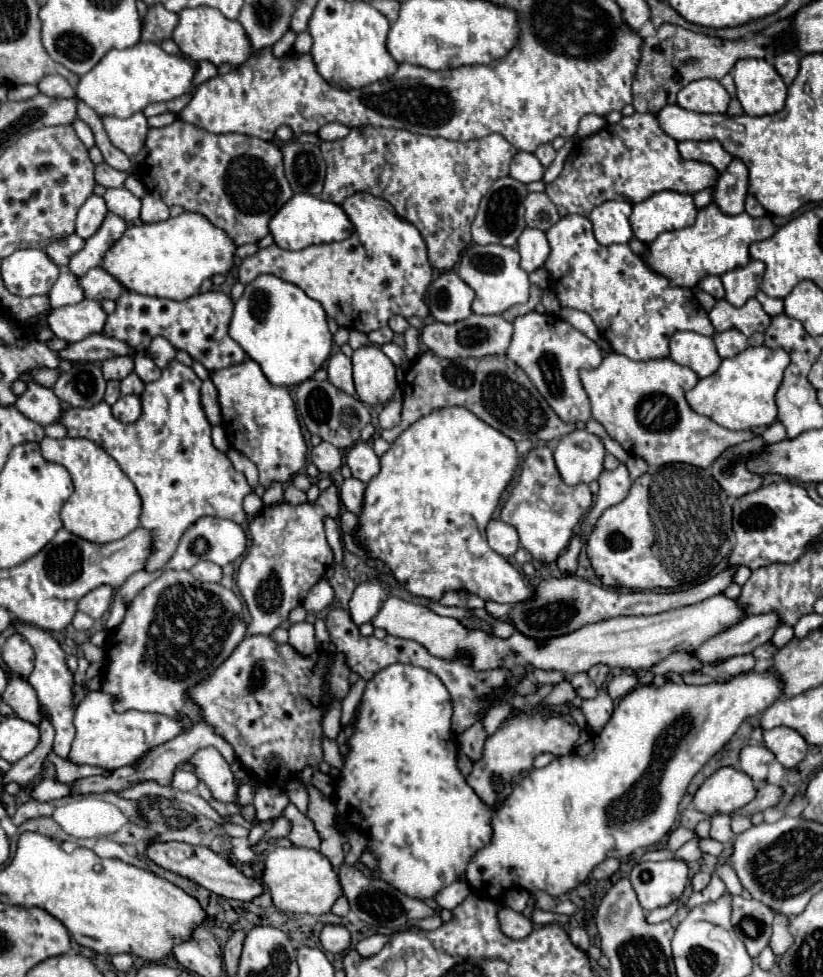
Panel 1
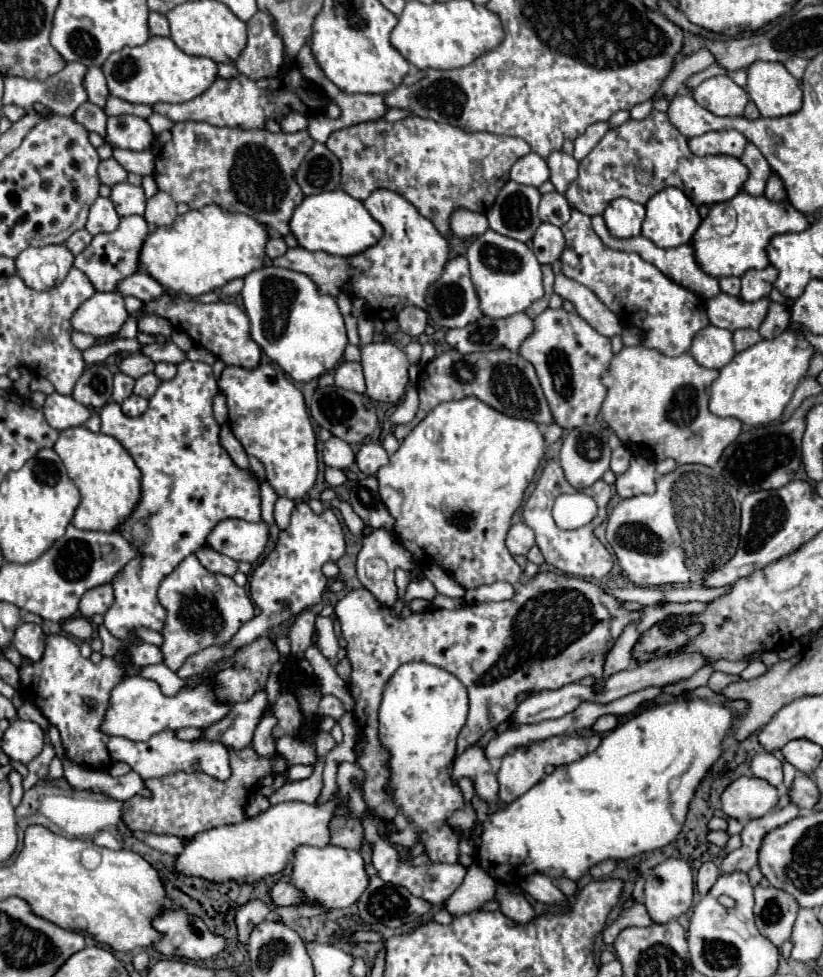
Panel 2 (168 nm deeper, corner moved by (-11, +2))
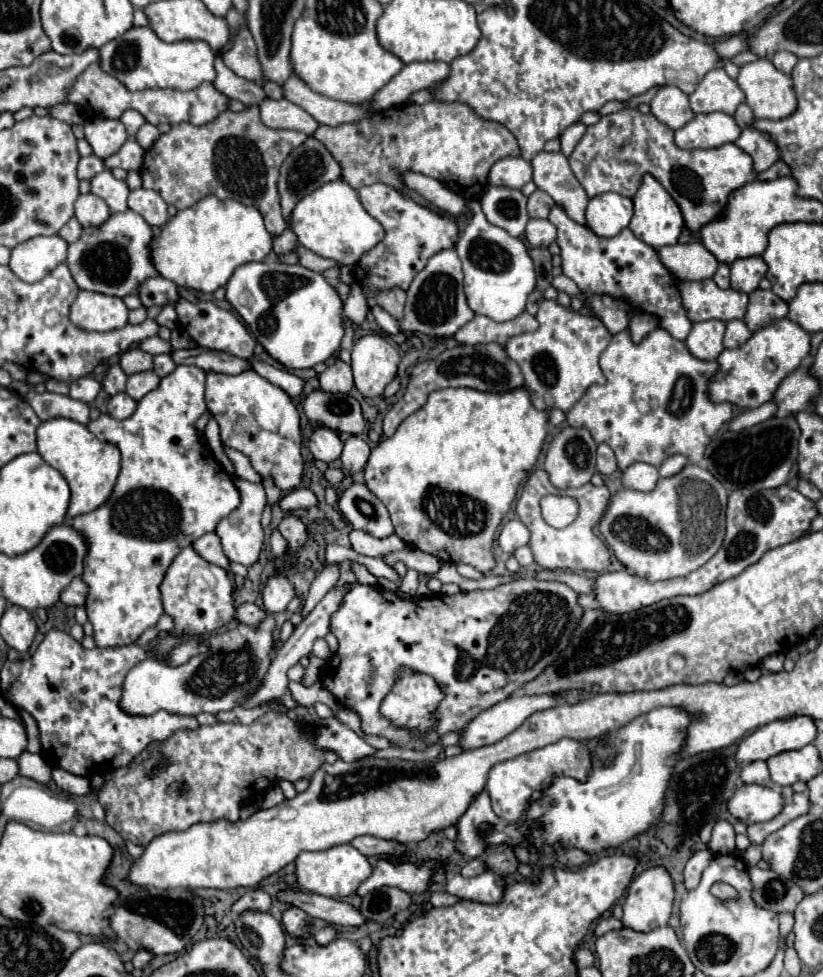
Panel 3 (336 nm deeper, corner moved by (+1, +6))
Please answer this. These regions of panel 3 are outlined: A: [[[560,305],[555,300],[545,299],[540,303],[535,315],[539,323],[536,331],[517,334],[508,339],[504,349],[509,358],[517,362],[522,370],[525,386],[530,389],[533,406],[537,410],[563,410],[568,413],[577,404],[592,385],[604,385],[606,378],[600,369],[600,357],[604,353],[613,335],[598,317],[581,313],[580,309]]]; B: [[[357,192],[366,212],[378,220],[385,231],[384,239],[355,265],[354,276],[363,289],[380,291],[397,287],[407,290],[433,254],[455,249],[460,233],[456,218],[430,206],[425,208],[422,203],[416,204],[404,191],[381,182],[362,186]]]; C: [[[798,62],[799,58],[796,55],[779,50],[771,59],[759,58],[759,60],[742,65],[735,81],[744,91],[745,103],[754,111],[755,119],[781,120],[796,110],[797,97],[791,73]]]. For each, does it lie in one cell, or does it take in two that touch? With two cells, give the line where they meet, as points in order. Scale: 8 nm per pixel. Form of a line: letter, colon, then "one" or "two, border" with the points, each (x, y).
A: one
B: one
C: two, border (771, 59), (775, 67), (790, 75)

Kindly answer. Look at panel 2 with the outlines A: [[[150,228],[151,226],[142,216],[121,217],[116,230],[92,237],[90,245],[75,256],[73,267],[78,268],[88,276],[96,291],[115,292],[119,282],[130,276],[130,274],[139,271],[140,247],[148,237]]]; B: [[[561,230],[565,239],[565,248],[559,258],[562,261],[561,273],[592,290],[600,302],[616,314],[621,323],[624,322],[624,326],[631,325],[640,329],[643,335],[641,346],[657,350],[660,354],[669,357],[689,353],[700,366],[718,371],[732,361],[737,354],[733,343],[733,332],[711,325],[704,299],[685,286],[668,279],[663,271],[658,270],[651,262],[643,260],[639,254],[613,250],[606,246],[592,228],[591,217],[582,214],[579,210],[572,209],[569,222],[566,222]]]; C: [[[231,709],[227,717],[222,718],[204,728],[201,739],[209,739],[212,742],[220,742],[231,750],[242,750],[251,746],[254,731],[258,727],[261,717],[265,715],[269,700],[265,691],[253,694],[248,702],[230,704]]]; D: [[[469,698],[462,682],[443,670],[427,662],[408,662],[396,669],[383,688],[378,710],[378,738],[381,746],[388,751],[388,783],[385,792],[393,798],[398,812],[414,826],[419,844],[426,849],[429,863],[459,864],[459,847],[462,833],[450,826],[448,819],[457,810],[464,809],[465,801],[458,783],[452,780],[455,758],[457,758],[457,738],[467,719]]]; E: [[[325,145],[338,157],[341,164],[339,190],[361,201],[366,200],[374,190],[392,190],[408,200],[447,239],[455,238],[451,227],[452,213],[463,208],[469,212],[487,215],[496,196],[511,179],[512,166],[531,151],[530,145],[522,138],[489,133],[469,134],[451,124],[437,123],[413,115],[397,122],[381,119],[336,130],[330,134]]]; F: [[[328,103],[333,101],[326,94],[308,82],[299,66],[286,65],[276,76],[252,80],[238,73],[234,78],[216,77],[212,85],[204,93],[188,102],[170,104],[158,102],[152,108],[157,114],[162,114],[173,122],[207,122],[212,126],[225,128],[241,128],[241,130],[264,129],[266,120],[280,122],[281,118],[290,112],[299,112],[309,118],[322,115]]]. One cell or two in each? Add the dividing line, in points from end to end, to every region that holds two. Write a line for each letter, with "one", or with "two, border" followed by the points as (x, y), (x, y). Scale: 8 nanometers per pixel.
A: one
B: two, border (710, 325), (706, 325), (693, 336), (689, 352)
C: one
D: one
E: one
F: one

